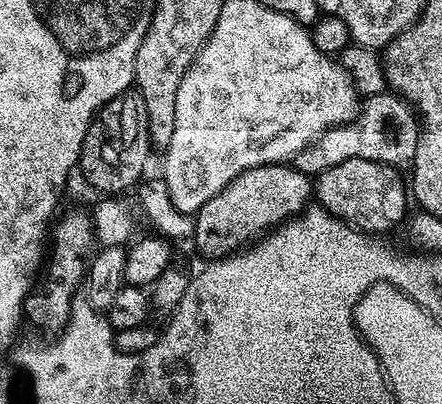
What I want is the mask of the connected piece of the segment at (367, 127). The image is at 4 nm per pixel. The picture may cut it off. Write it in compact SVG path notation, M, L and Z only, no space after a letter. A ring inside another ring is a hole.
M397 93L371 95L361 104L357 116L349 123L339 127L330 127L314 143L309 143L292 160L297 171L317 177L334 165L348 158L367 158L368 161L386 163L401 168L402 163L409 164L420 150L420 119L413 107Z

